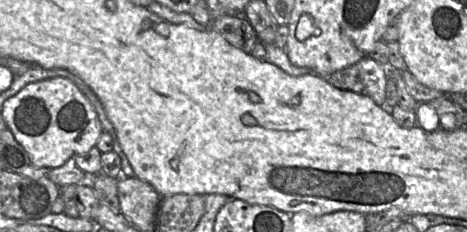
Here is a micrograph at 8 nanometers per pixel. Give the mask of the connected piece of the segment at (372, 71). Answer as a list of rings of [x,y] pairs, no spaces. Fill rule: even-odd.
[[[366,56],[357,63],[324,76],[336,88],[370,97],[378,106],[386,107],[386,83],[389,68]]]

